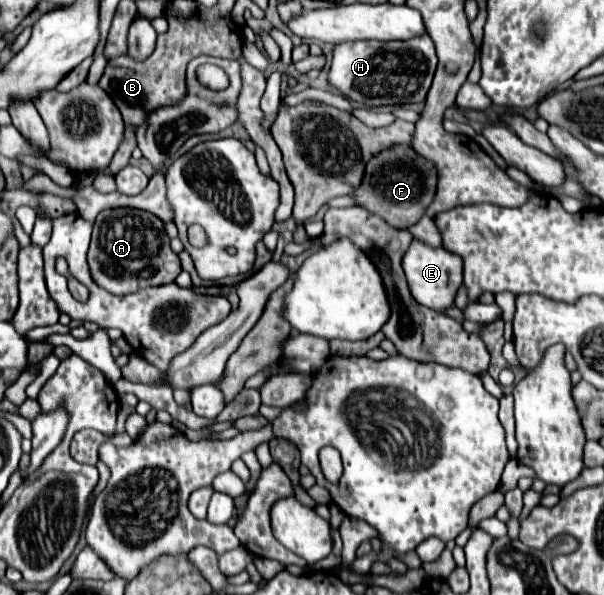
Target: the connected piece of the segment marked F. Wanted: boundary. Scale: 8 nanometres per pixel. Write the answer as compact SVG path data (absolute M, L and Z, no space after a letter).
M397 145L397 147L389 147L389 149L381 151L379 155L375 155L369 161L365 179L355 189L353 197L357 199L357 203L361 207L383 217L389 225L407 229L423 217L427 205L433 201L435 187L437 187L435 165L431 161L419 157L411 147Z

